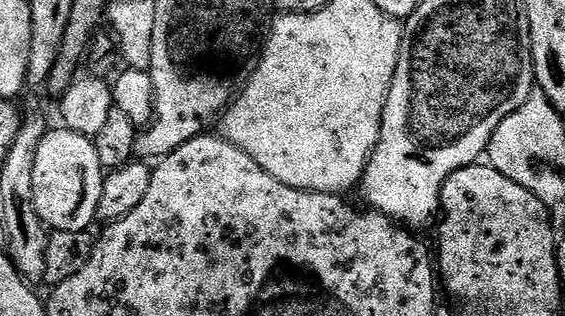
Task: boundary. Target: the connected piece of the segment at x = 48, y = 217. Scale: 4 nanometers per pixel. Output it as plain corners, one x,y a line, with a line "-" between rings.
50,129
39,144
39,152
35,152
35,172
31,172
37,219
42,226
58,234
88,231
97,217
102,181
103,167
93,147
93,138
74,130

